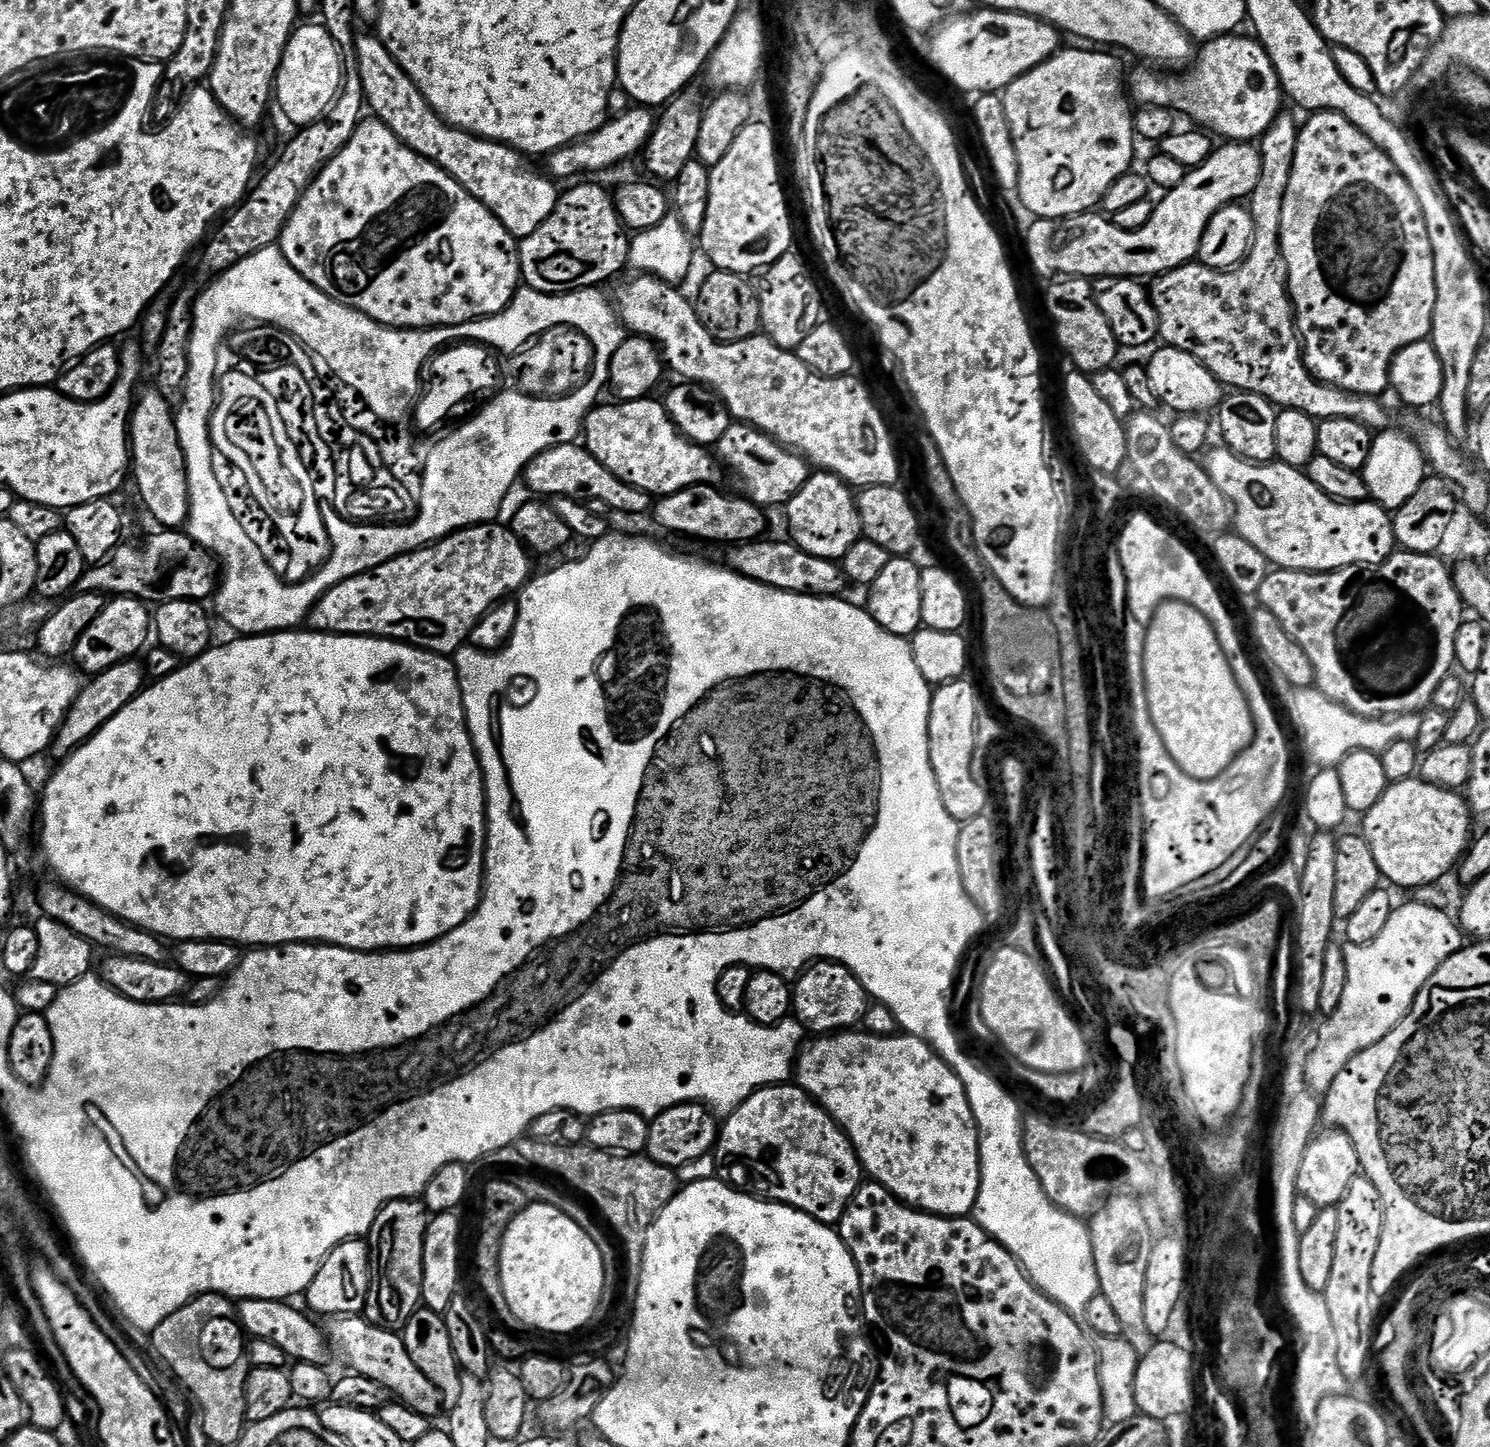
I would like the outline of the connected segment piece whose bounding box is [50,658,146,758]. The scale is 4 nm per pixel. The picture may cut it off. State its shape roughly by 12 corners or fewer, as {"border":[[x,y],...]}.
{"border":[[139,659],[83,685],[51,755],[67,758],[146,687]]}

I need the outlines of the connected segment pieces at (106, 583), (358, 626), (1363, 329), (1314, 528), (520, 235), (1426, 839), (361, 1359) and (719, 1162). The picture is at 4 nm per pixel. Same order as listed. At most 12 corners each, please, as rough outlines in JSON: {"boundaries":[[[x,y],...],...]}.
{"boundaries":[[[184,530],[122,542],[76,592],[207,601],[218,560]],[[473,524],[312,605],[309,629],[454,654],[532,572]],[[1354,122],[1300,130],[1280,253],[1312,377],[1389,391],[1434,250]],[[1207,453],[1269,565],[1337,572],[1397,551],[1392,516],[1307,471]],[[355,37],[371,115],[517,241],[562,192],[516,149],[447,124],[386,50]],[[1389,783],[1362,834],[1389,885],[1424,888],[1474,836],[1460,792]],[[360,1314],[327,1321],[356,1376],[410,1410],[442,1412],[438,1390],[393,1329]],[[792,1082],[723,1121],[719,1179],[839,1225],[860,1158]]]}

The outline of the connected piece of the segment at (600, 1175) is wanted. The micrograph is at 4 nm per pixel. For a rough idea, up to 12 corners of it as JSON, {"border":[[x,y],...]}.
{"border":[[517,1140],[526,1163],[593,1200],[639,1265],[677,1173],[644,1154]]}

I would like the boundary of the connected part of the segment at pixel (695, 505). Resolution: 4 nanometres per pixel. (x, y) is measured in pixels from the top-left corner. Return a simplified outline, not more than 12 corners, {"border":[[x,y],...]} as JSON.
{"border":[[708,482],[659,497],[666,531],[712,544],[765,535],[765,509]]}

